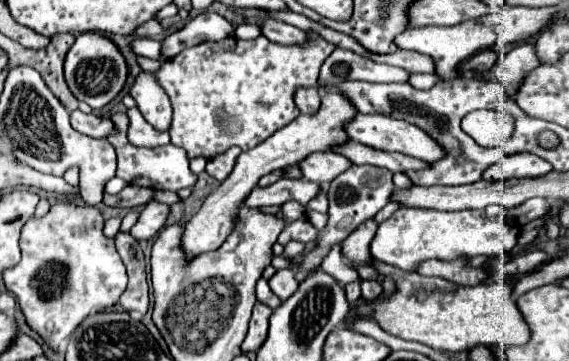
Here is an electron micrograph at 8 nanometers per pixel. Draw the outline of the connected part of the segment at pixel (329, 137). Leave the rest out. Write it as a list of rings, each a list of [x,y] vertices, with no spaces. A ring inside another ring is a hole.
[[[325,92],[321,96],[321,108],[315,116],[299,114],[291,124],[279,128],[273,136],[269,136],[265,142],[261,142],[253,150],[241,152],[231,176],[227,176],[227,180],[221,182],[221,186],[205,198],[199,212],[191,216],[191,220],[185,224],[185,230],[181,236],[181,250],[185,254],[185,260],[191,262],[199,254],[213,252],[227,240],[227,236],[231,234],[235,226],[235,216],[239,214],[239,208],[243,206],[247,194],[255,188],[261,176],[299,164],[309,154],[331,152],[333,148],[345,144],[349,140],[345,126],[355,118],[355,114],[357,114],[357,108],[347,96],[343,96],[341,92]]]

